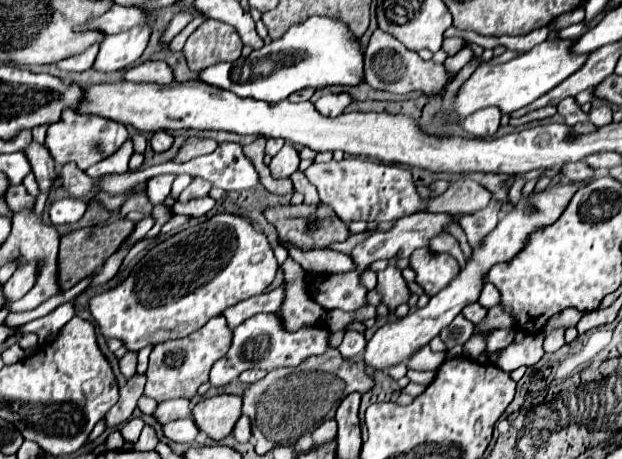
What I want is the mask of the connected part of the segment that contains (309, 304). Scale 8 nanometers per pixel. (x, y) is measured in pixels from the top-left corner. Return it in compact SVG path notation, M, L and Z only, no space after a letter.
M289 258L283 264L285 280L287 280L287 296L279 314L285 320L287 330L297 330L305 324L325 324L327 312L309 296L309 290L303 282L303 268Z

